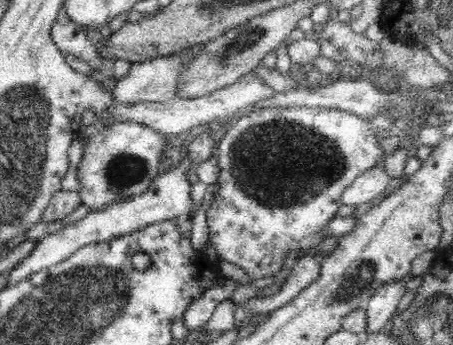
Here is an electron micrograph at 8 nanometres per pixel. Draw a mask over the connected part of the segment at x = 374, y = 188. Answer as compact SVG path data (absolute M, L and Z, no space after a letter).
M382 167L371 169L357 176L353 184L343 191L341 202L357 209L367 208L373 198L385 192L390 180Z

